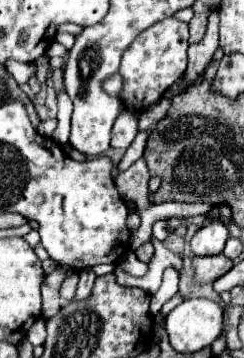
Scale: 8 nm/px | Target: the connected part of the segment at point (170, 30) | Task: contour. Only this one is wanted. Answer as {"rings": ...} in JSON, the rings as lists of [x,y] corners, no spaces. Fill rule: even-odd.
{"rings":[[[168,17],[148,30],[144,30],[132,46],[124,52],[120,74],[124,78],[124,90],[122,90],[122,102],[132,110],[146,110],[154,102],[158,102],[164,92],[184,74],[188,64],[188,24],[180,22],[175,17]]]}

